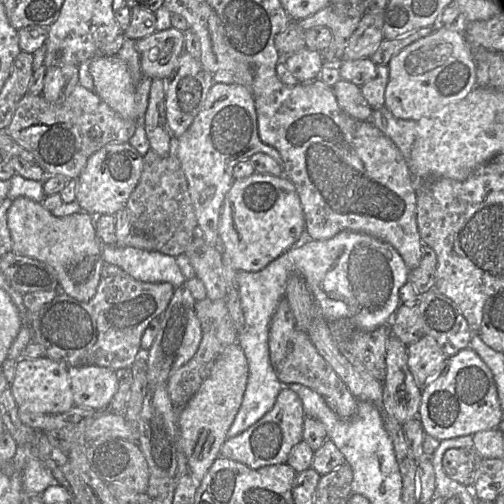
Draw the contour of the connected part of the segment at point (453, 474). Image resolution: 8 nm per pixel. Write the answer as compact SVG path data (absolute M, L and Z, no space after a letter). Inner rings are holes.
M452 448L444 453L442 465L447 476L472 488L484 458L471 448Z

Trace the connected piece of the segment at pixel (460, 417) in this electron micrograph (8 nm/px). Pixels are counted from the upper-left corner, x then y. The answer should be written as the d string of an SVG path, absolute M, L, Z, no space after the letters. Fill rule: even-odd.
M467 347L448 357L438 373L422 388L418 418L424 433L439 441L498 428L502 410L493 373L473 349Z

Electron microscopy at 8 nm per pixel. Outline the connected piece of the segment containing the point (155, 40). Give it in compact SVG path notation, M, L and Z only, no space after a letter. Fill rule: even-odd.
M170 27L136 41L142 75L166 80L185 51L184 32Z

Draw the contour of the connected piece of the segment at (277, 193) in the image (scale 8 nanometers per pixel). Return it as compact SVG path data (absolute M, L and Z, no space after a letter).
M254 174L234 179L219 219L219 248L237 271L258 272L292 248L305 231L305 218L293 183L284 175Z

